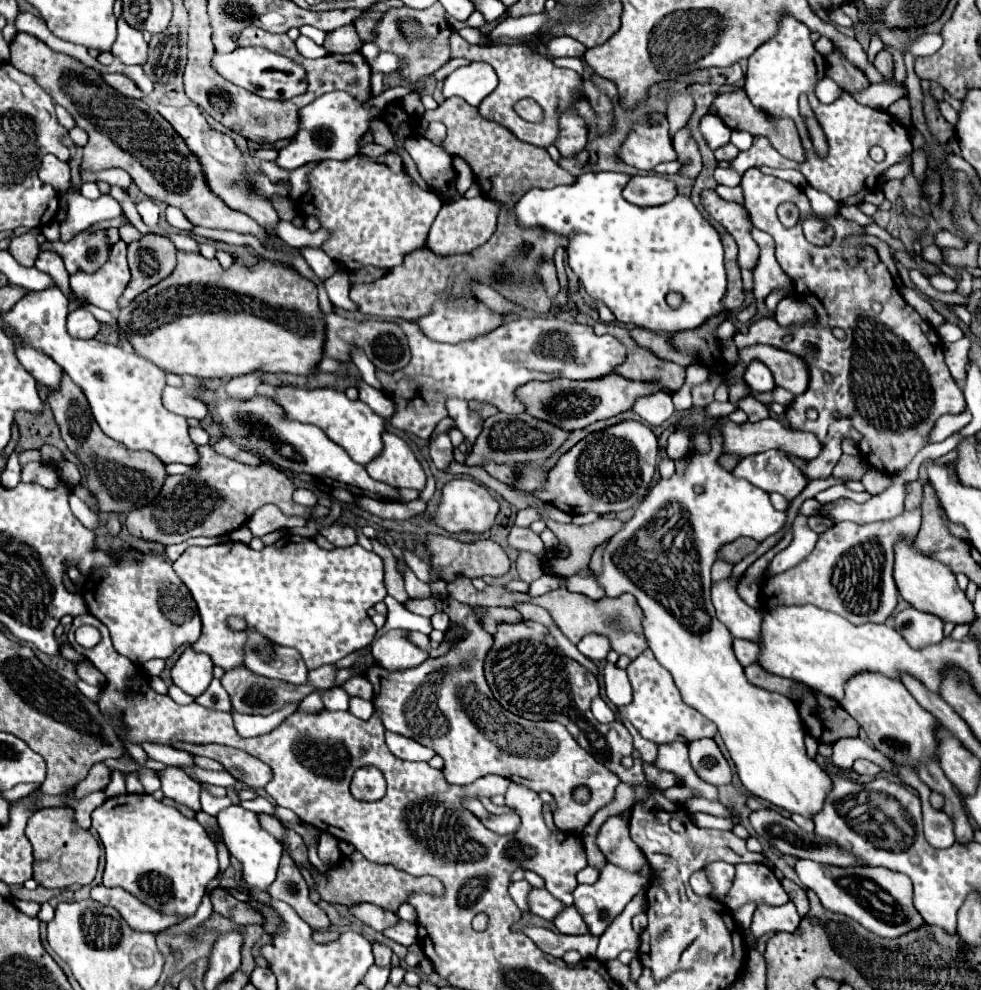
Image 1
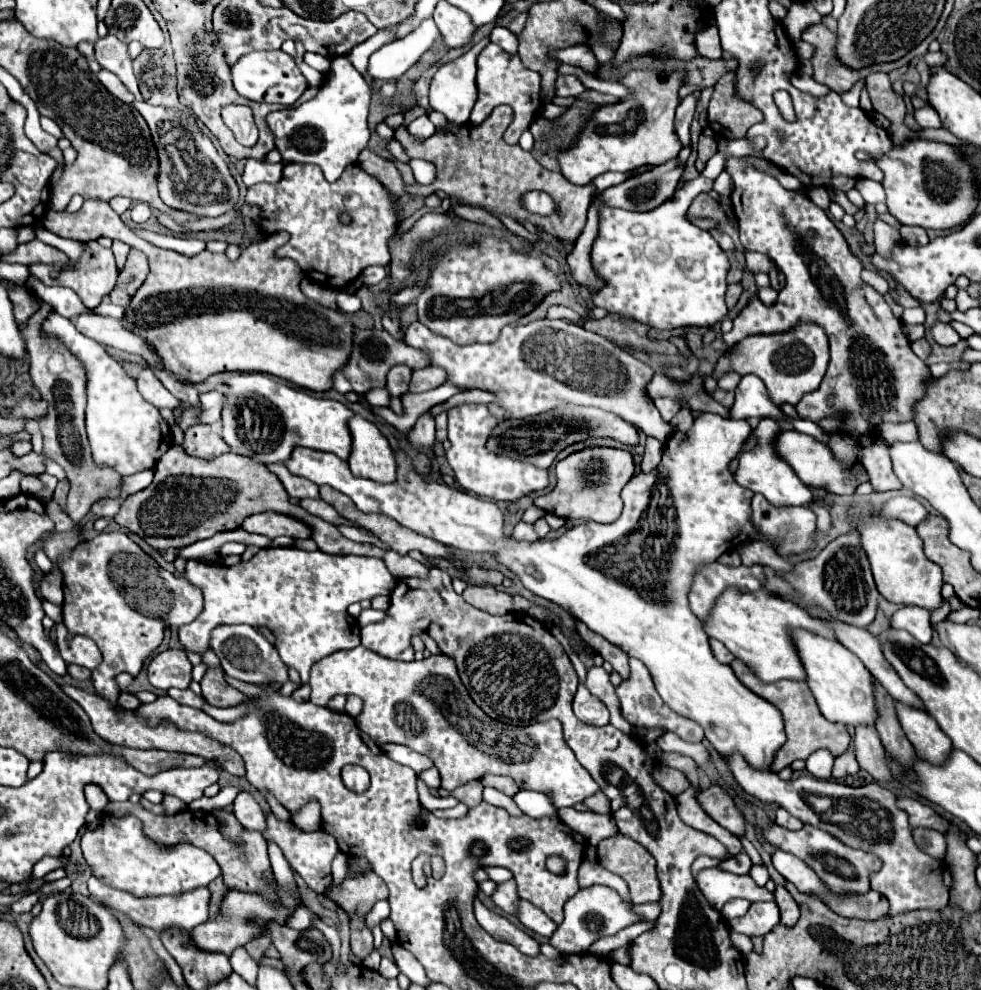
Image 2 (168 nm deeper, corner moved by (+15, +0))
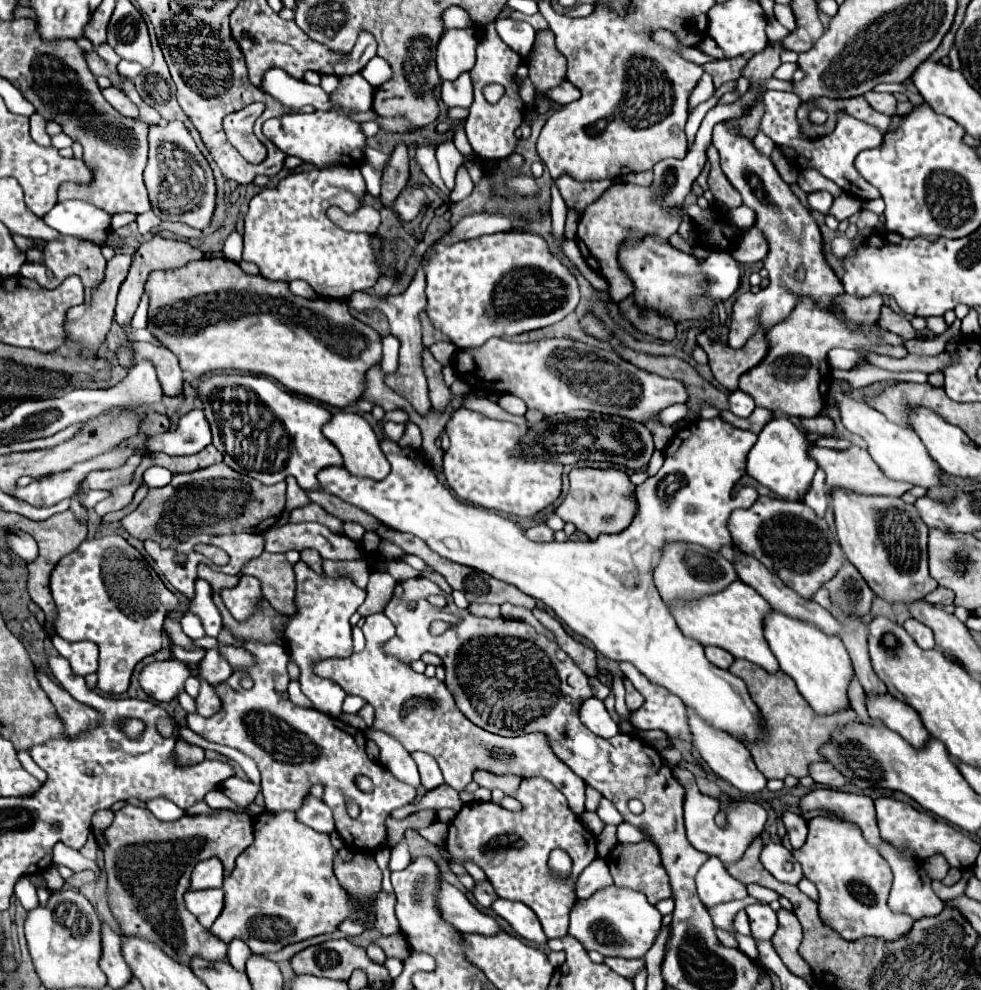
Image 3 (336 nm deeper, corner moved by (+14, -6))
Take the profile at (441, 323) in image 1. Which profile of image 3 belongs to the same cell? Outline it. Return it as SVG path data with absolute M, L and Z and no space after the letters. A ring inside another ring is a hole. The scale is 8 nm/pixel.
M492 233L454 245L438 245L426 265L426 315L458 349L480 347L492 337L514 337L570 315L580 291L574 275L556 259L540 235Z

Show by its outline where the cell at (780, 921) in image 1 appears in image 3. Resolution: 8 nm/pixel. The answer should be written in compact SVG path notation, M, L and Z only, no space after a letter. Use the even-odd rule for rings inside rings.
M748 905L746 913L750 917L750 929L754 939L770 941L776 933L776 913L770 905Z

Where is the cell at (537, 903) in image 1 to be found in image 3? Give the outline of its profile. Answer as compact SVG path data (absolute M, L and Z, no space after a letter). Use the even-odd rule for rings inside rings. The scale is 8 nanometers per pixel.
M484 881L484 883L476 883L476 889L474 889L472 893L474 893L476 901L478 901L482 907L492 907L494 899L498 899L494 887L492 887L488 881Z

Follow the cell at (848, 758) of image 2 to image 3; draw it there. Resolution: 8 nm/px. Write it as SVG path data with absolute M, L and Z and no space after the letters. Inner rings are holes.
M814 763L814 765L810 765L810 775L812 775L812 779L816 783L836 787L836 789L848 783L848 779L836 767L832 767L830 763Z

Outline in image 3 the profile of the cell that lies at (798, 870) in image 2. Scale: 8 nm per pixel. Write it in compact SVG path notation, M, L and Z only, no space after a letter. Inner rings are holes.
M768 843L768 845L764 845L760 861L782 883L798 885L798 881L804 877L800 863L780 843Z

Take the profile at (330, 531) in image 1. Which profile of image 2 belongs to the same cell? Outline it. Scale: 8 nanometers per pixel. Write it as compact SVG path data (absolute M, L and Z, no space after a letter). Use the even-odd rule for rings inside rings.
M171 445L171 449L161 457L155 467L153 483L139 491L137 495L123 501L119 513L115 515L115 523L127 527L131 533L143 537L153 549L169 549L169 547L187 547L195 541L213 537L219 531L233 531L241 527L241 521L249 515L277 511L289 513L307 525L313 527L313 541L329 555L367 555L367 557L383 557L393 577L425 577L429 569L409 555L399 555L395 551L381 551L375 545L355 543L345 539L339 529L319 517L305 513L299 505L289 503L289 495L275 473L271 473L265 465L251 461L249 457L237 453L225 453L217 459L205 461L189 457L183 447Z

